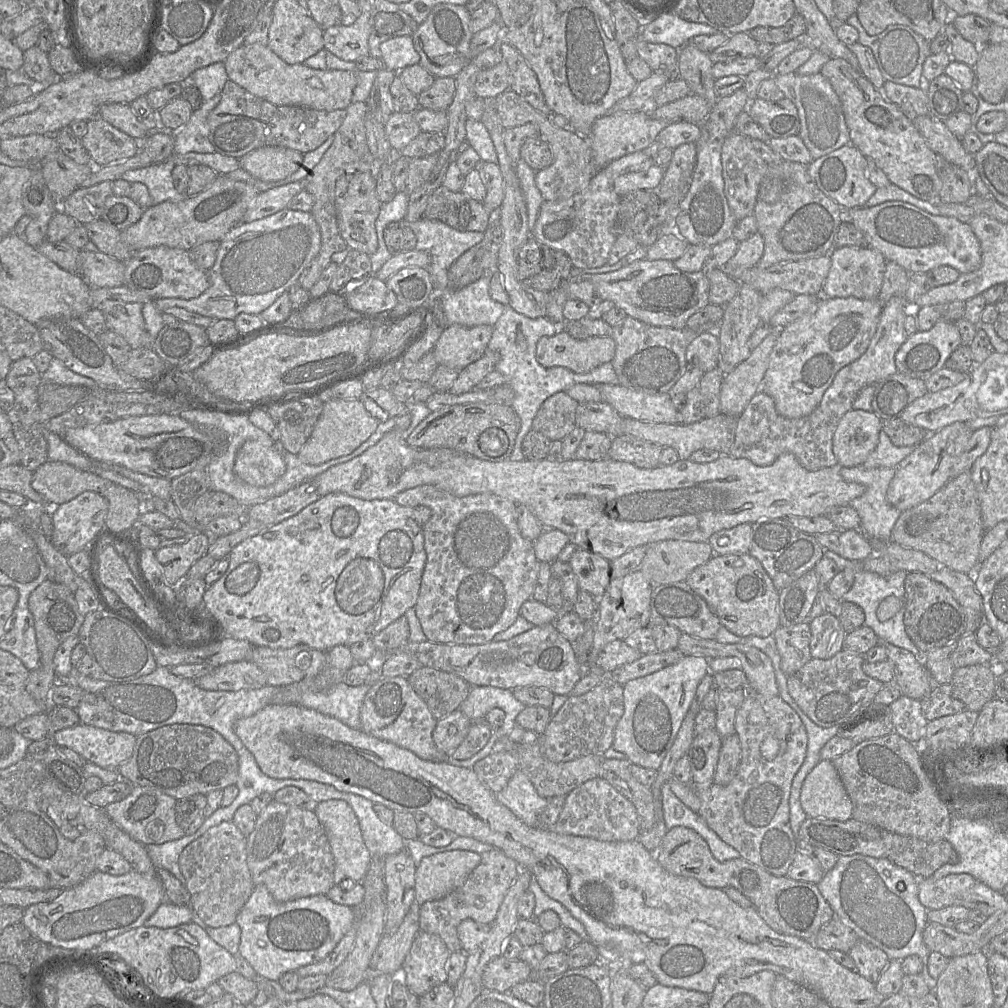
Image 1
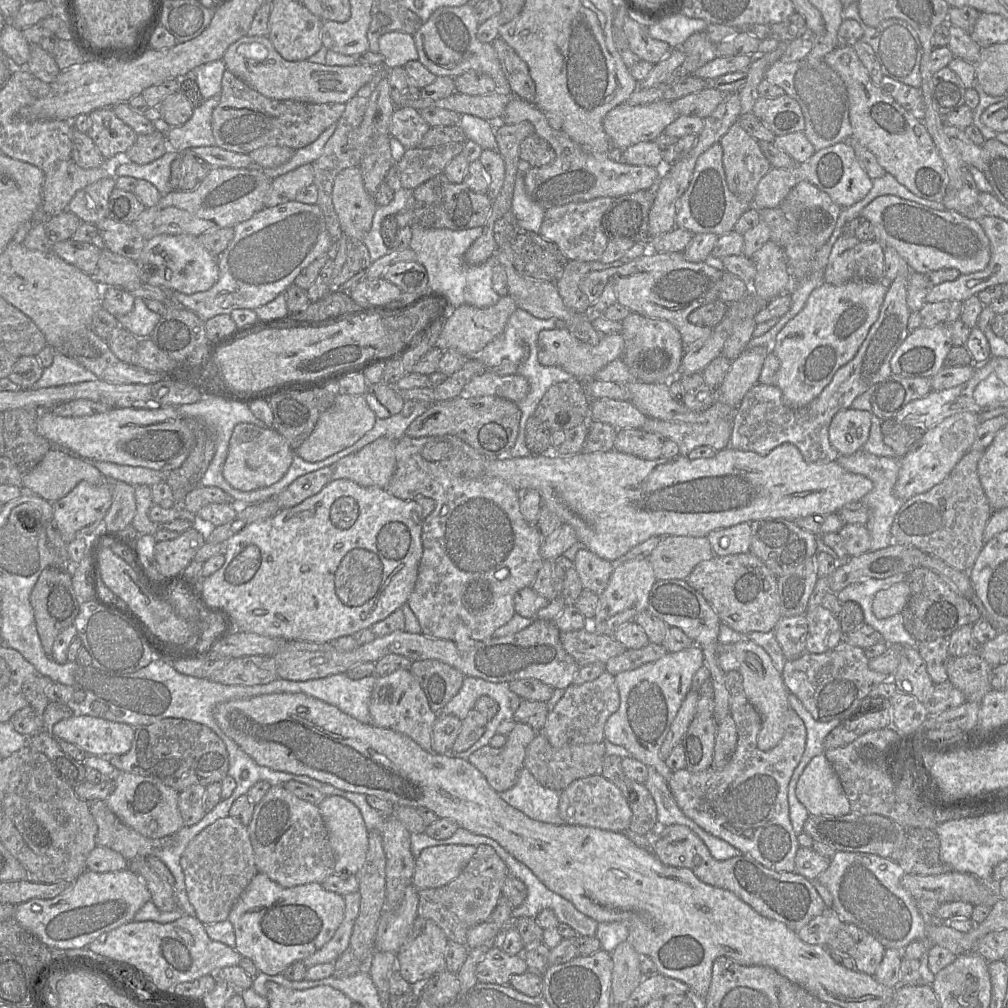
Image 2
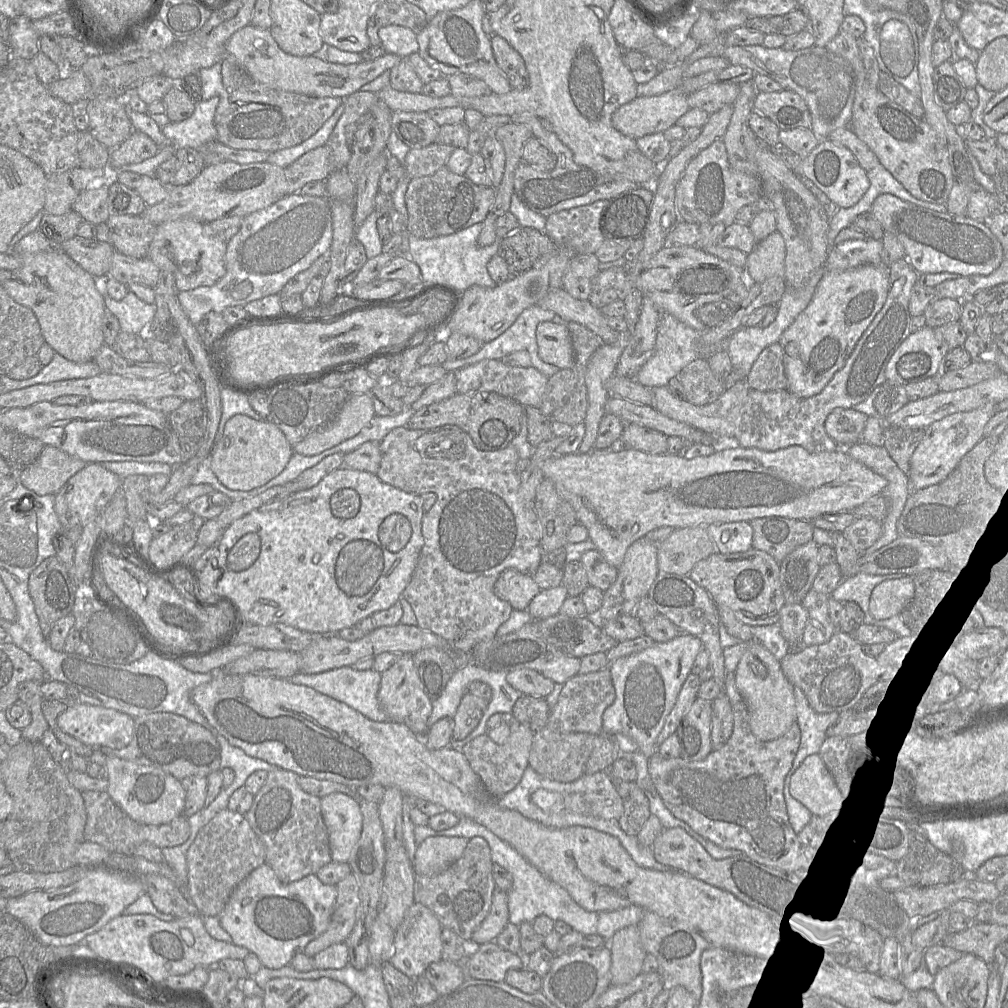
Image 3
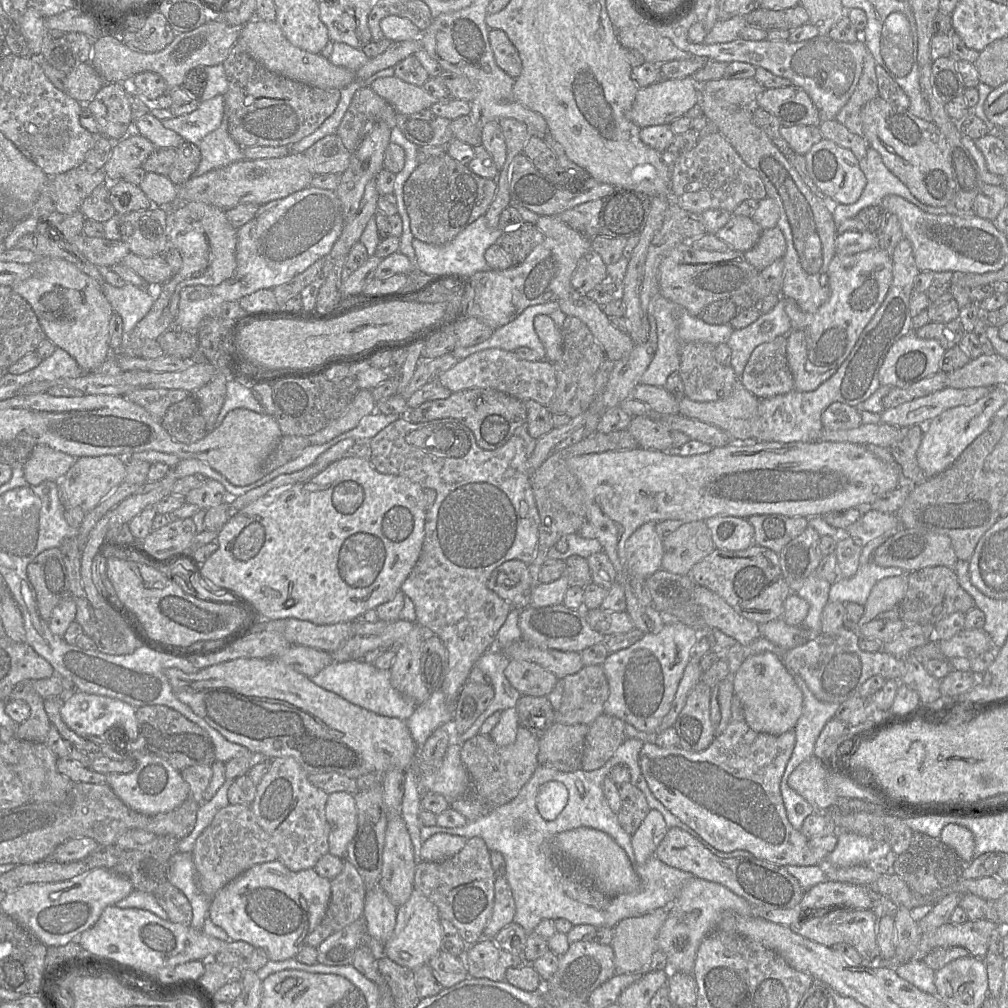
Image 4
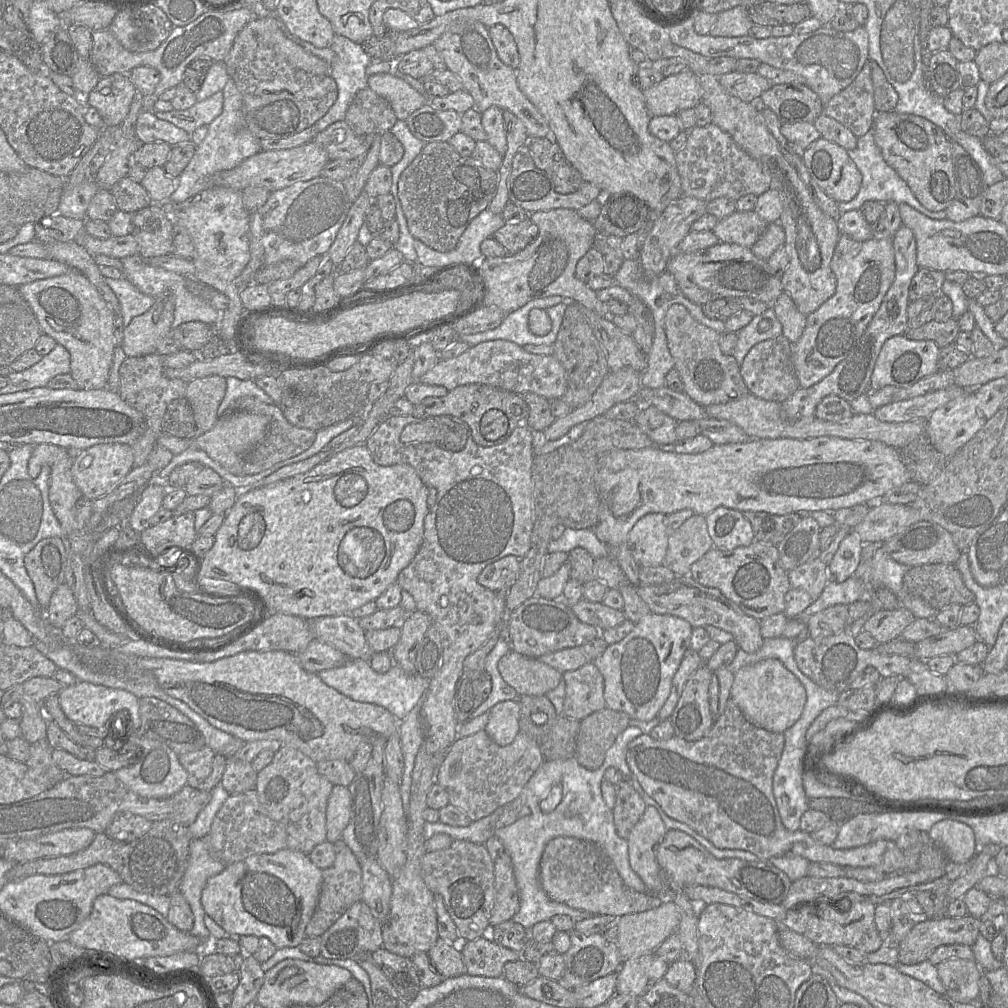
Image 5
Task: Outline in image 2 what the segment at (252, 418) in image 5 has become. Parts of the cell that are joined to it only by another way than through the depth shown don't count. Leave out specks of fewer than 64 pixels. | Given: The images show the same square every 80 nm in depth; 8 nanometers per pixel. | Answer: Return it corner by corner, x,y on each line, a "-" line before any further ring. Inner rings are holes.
239,423
234,427
229,441
223,476
234,489
242,492
269,487
286,474
292,463
293,454
294,451
275,428

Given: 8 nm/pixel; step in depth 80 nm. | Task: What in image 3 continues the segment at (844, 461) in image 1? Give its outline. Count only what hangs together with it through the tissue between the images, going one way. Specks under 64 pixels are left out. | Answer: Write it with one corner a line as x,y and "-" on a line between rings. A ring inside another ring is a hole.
835,408
826,418
826,433
840,448
847,448
862,440
866,414
854,408

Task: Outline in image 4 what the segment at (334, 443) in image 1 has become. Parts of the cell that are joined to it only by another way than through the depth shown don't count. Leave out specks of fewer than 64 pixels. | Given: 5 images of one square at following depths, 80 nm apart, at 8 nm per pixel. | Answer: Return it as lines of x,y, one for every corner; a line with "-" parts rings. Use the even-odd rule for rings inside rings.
360,389
346,411
336,420
329,423
324,429
309,436
311,445
324,444
333,438
354,429
362,421
376,411
376,402
371,390

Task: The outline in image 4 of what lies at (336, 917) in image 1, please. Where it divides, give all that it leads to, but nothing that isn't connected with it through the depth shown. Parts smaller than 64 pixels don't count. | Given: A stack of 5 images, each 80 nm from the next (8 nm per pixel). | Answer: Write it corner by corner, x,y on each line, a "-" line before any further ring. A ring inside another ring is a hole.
278,859
256,864
219,890
210,902
209,917
232,941
244,941
262,948
270,961
294,958
306,944
307,936
320,924
328,908
330,880
319,876
314,868
293,872

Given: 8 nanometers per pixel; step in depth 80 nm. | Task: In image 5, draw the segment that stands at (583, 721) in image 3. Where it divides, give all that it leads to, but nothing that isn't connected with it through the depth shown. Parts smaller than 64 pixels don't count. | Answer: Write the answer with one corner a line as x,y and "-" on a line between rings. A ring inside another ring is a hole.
588,661
582,667
563,673
565,698
562,716
584,719
605,708
604,678
597,666

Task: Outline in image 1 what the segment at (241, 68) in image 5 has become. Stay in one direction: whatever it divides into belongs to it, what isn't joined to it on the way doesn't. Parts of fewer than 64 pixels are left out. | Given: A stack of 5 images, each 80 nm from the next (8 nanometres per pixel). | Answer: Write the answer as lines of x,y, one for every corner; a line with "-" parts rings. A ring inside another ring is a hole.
227,80
221,91
220,102
207,118
209,141
215,152
237,159
262,146
281,146
305,154
315,150
334,135
345,116
346,109
326,111
301,106
275,105

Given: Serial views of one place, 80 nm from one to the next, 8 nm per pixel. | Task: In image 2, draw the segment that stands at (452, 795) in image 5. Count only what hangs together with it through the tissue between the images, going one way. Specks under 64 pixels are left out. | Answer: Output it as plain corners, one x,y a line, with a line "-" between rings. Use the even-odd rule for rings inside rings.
516,722
503,747
483,746
474,751
468,761
500,794
517,783
519,774
524,768
526,748
536,735
537,731
528,724

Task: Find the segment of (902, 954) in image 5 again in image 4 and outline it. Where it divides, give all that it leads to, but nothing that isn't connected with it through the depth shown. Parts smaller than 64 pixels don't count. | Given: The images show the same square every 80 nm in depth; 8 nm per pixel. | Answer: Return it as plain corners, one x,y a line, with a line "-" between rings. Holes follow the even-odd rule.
979,919
968,920
963,924
948,922
937,929
923,933
912,960
921,961
937,947
963,947
980,959
984,959
990,944
991,934
998,928
998,923

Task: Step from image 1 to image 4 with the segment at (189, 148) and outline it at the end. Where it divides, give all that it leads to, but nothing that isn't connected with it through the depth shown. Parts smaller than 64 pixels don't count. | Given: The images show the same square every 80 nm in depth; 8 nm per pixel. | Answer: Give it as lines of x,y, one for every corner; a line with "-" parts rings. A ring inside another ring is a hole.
218,95
207,101
200,102
197,109
189,114
162,120
165,128
179,134
185,142
199,145
201,140
216,130
224,119
224,96

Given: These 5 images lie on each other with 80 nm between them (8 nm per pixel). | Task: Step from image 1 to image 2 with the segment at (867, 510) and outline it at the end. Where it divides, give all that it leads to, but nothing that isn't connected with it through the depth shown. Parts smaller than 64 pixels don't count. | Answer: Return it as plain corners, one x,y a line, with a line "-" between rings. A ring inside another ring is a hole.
863,448
851,455
839,455
837,462
847,471
865,476
873,484
872,490
865,495
862,502
869,511
866,527
870,534
870,551
886,548
892,541
891,526
895,515
903,502
894,495
894,486
898,478
899,460
895,457
876,456
866,452

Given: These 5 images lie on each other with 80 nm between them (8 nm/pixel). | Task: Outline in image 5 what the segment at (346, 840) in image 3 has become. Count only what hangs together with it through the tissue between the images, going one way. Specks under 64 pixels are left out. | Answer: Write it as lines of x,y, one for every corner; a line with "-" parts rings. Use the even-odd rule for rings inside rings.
333,786
326,809
326,840
332,844
342,839
351,818
351,795
347,787

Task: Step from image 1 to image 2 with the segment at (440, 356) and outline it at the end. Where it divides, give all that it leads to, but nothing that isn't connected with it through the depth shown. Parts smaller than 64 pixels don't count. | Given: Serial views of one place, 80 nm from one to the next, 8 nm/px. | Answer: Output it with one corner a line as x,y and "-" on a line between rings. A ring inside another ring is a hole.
508,294
501,296
498,302
490,307
477,308
464,304
452,309
444,321
440,335
443,353
444,349
454,349
468,358
475,358
489,342
504,331
510,315
516,309
516,303

